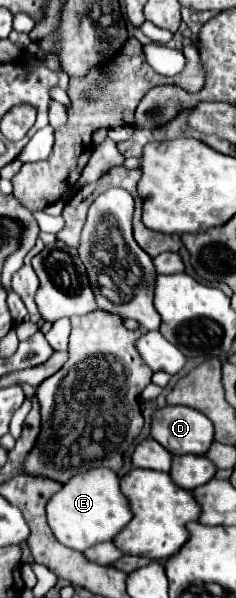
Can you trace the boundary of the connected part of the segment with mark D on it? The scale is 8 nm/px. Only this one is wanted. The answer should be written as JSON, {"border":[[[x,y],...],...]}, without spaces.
{"border":[[[167,405],[153,415],[151,435],[173,455],[205,455],[213,443],[213,423],[191,407]]]}

